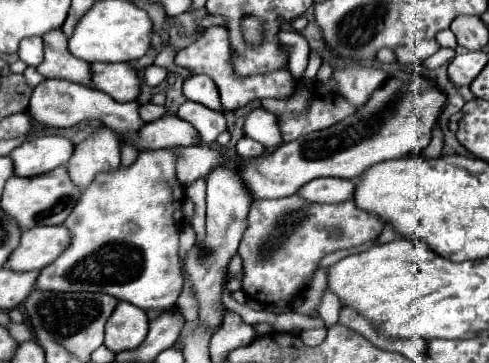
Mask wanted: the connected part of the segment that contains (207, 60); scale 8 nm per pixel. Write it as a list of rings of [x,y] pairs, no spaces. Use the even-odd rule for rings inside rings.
[[[216,26],[216,28],[208,28],[194,44],[180,50],[176,54],[174,64],[184,66],[184,68],[192,68],[194,74],[208,74],[220,90],[220,102],[222,102],[224,112],[242,108],[248,102],[260,100],[260,98],[288,98],[294,92],[296,80],[292,78],[288,66],[280,68],[278,72],[268,72],[268,74],[258,74],[258,76],[238,76],[234,72],[232,58],[234,58],[234,50],[230,46],[228,32],[224,26]]]

